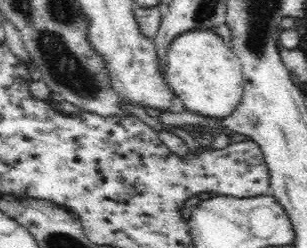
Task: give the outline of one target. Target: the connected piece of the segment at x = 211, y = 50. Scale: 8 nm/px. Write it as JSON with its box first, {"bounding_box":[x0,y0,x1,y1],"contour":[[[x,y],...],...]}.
{"bounding_box":[164,29,243,118],"contour":[[[213,29],[183,32],[171,41],[166,52],[164,83],[186,109],[213,118],[235,111],[243,95],[243,74],[240,73],[239,58],[217,32]]]}

